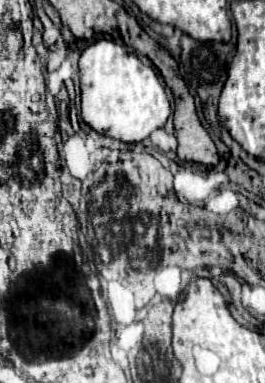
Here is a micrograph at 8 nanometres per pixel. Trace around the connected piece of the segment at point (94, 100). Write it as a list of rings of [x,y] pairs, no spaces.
[[[101,39],[93,42],[83,50],[79,58],[79,79],[81,90],[81,118],[89,124],[95,132],[117,138],[121,142],[143,142],[153,130],[165,126],[171,104],[165,94],[165,88],[155,72],[153,66],[143,64],[135,54],[127,52],[124,44],[113,40]]]

